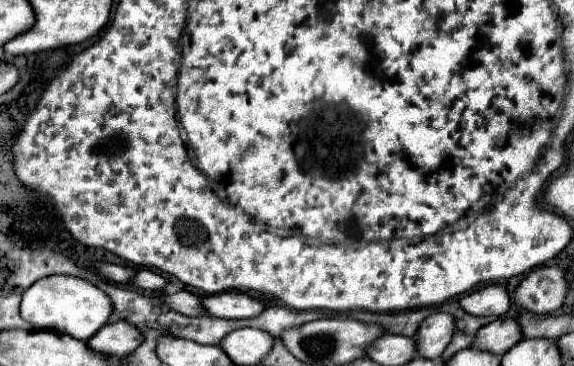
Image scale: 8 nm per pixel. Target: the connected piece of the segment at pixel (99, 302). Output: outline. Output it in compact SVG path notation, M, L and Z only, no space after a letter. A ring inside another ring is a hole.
M47 276L31 284L23 294L21 316L33 324L35 330L51 330L59 334L75 336L77 340L89 340L89 336L97 334L109 320L113 312L111 298L99 290L89 280L77 276Z

